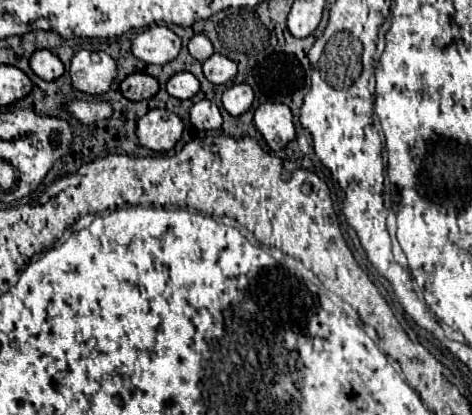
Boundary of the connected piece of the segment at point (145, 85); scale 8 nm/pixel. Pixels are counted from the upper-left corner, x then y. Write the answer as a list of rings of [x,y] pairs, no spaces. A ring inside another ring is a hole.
[[[133,73],[121,83],[121,93],[131,101],[151,99],[159,91],[159,83],[153,75],[147,73]]]

